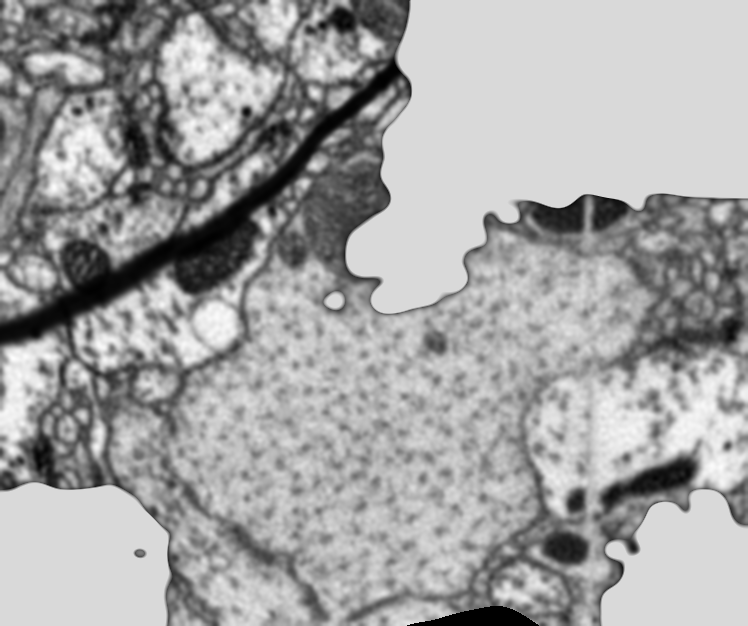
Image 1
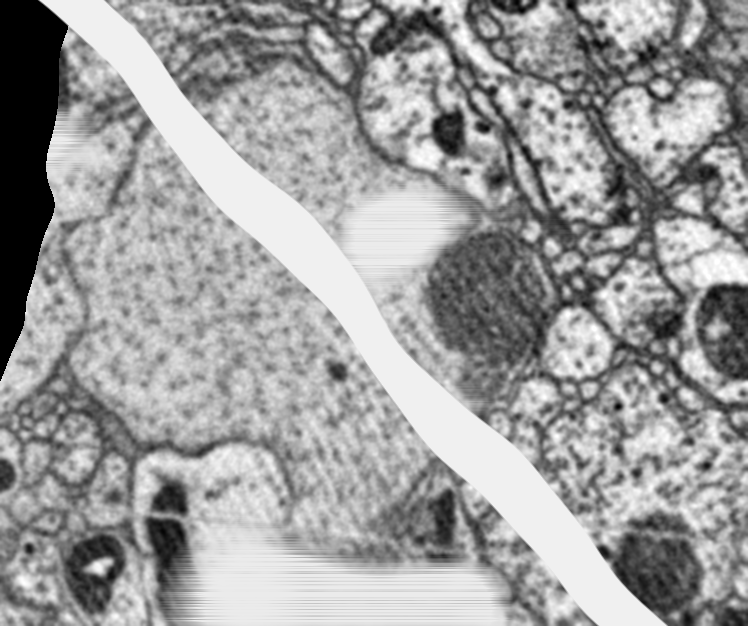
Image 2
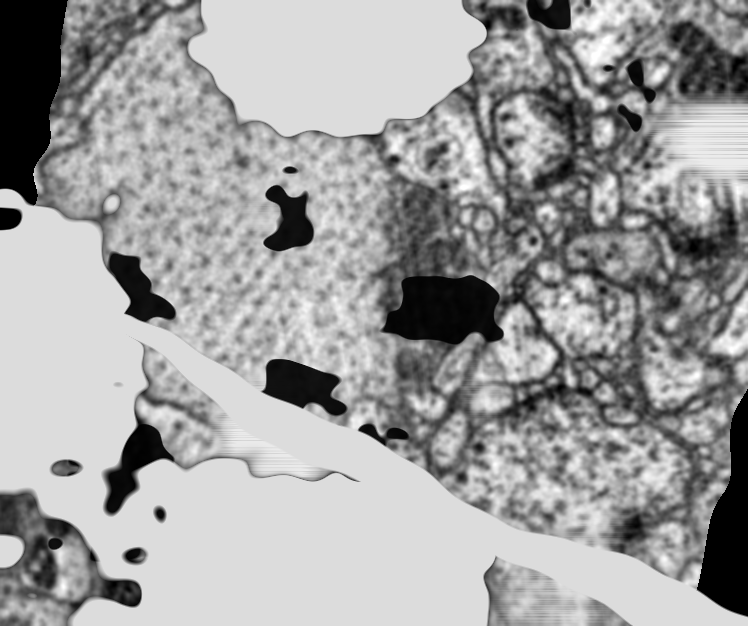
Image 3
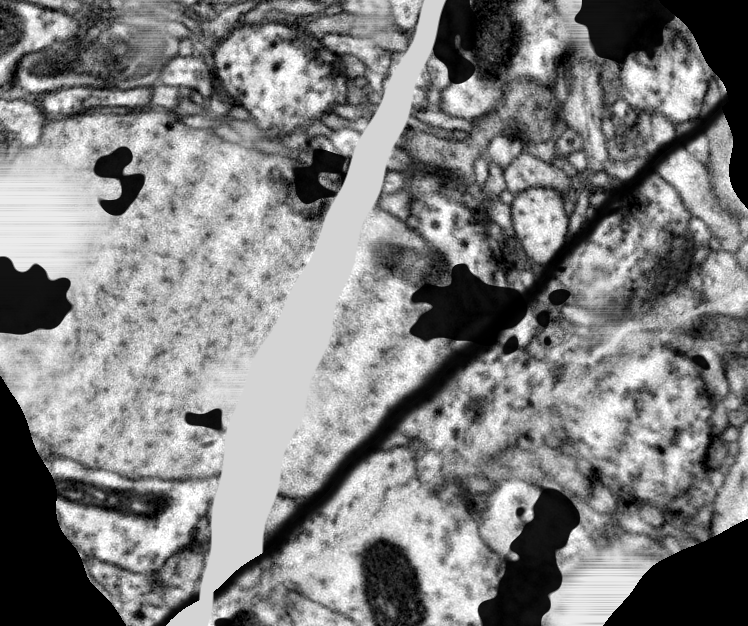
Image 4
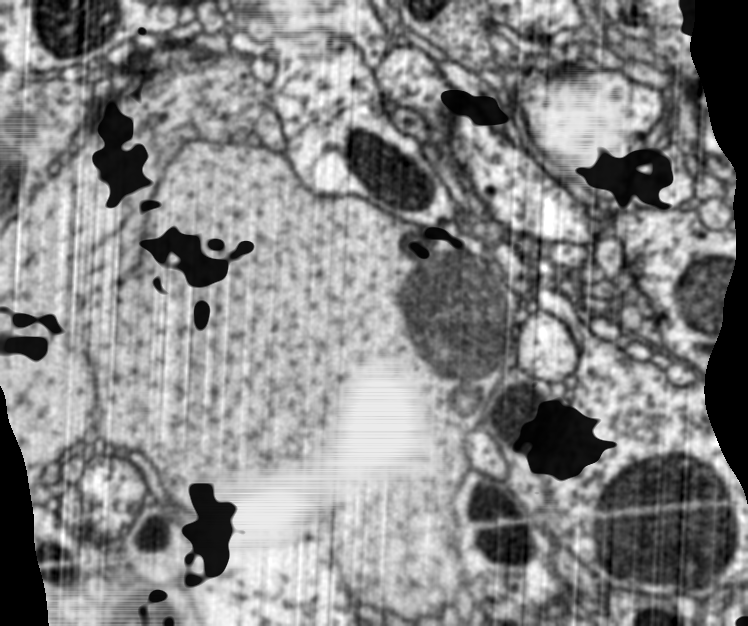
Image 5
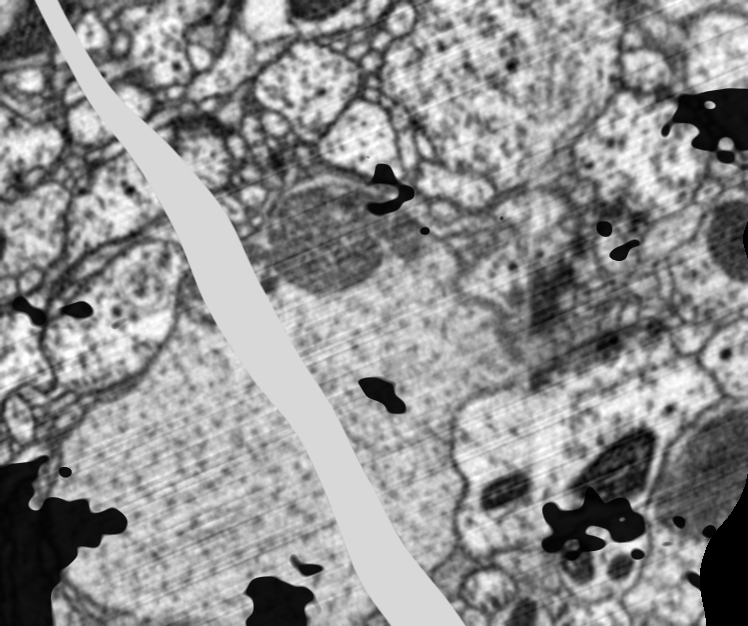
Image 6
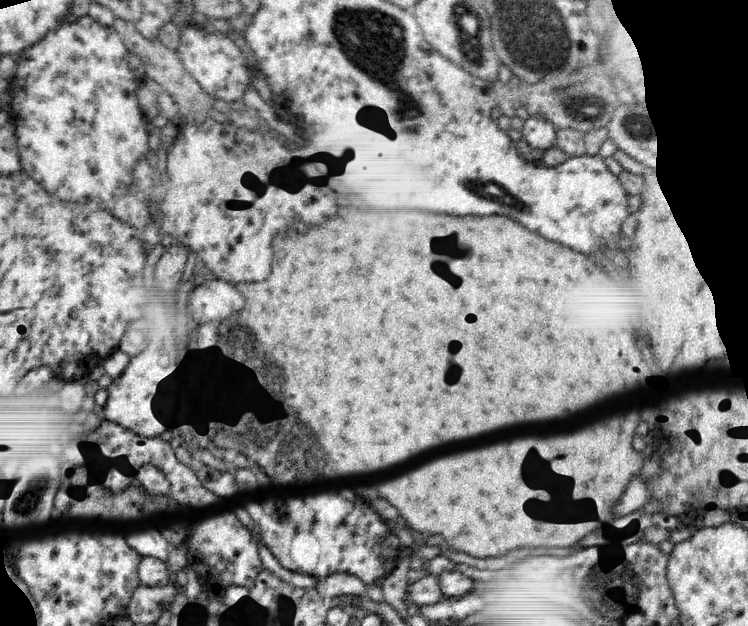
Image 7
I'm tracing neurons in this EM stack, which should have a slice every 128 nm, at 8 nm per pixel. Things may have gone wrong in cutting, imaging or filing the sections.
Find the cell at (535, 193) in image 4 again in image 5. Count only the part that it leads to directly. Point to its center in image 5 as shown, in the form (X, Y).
(545, 348)

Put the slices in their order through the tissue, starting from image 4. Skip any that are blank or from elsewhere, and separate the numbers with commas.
4, 7, 3, 6, 2, 1, 5

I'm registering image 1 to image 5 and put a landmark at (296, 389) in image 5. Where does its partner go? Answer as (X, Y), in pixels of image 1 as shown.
(438, 391)

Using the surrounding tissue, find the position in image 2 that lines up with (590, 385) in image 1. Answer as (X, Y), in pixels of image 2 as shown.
(277, 529)

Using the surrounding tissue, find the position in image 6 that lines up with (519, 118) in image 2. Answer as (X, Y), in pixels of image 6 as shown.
(103, 242)

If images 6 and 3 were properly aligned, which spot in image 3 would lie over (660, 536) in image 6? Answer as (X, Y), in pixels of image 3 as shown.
(60, 619)

